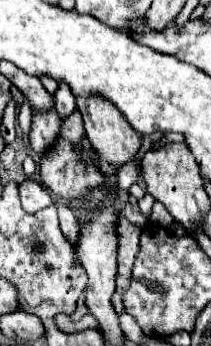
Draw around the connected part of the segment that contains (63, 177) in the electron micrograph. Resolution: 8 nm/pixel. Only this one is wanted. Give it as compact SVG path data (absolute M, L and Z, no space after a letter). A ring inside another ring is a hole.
M75 109L69 117L63 119L57 141L39 159L39 173L41 173L43 185L49 187L55 195L69 201L79 197L83 189L103 183L103 173L99 171L99 155L95 153L93 147L89 147L89 151L83 147L83 137L85 137L83 119L81 119L81 113Z

